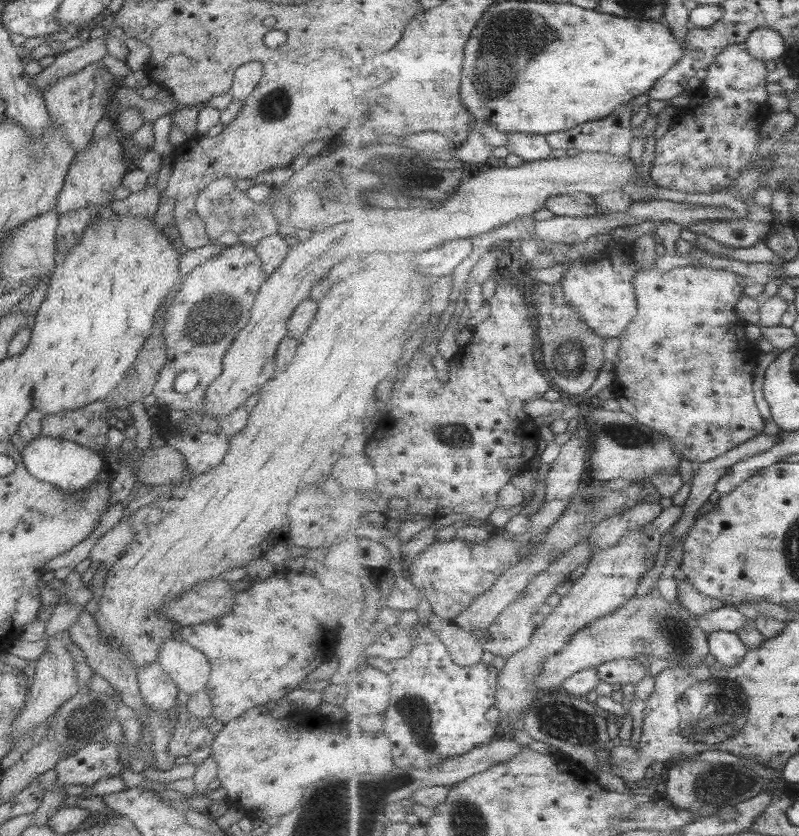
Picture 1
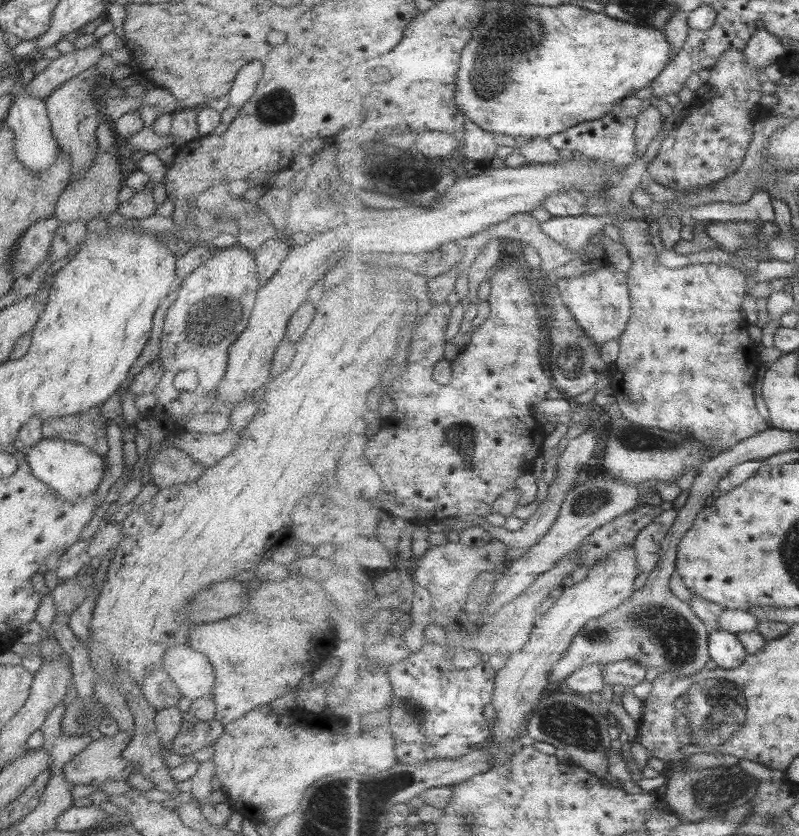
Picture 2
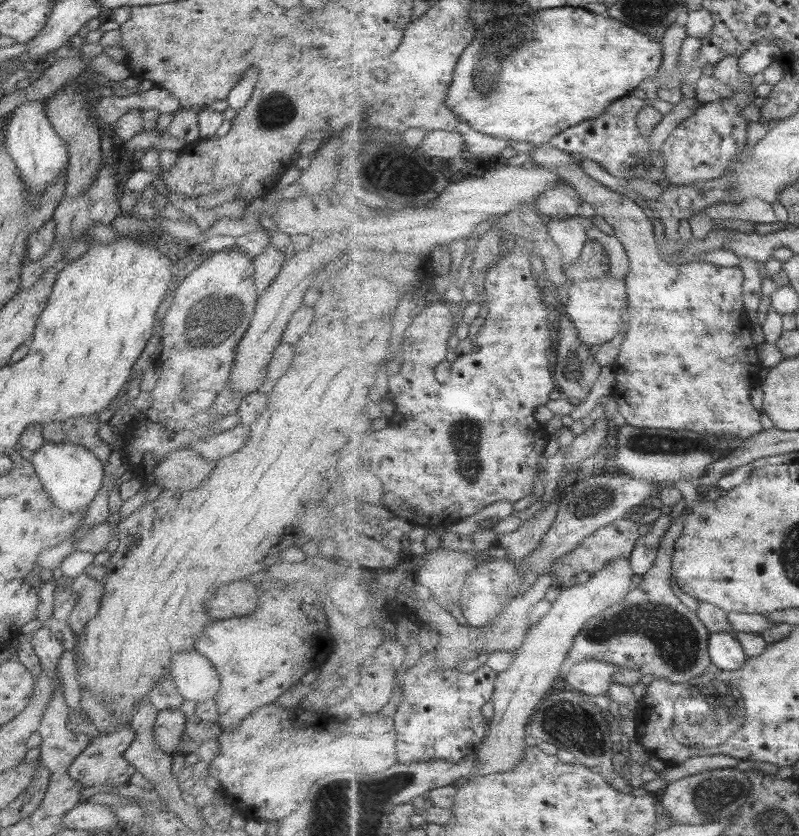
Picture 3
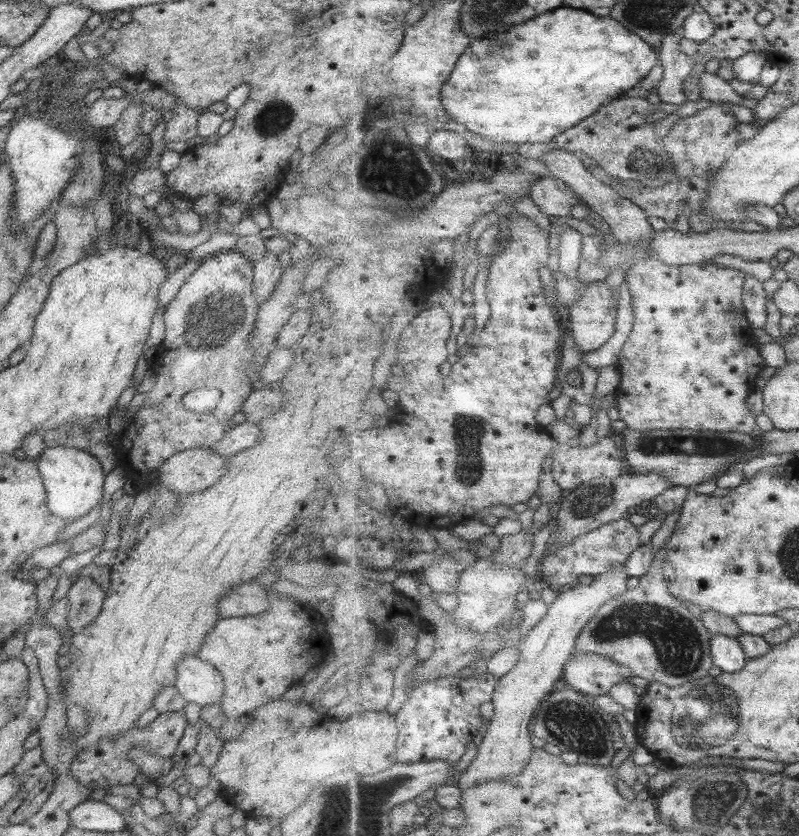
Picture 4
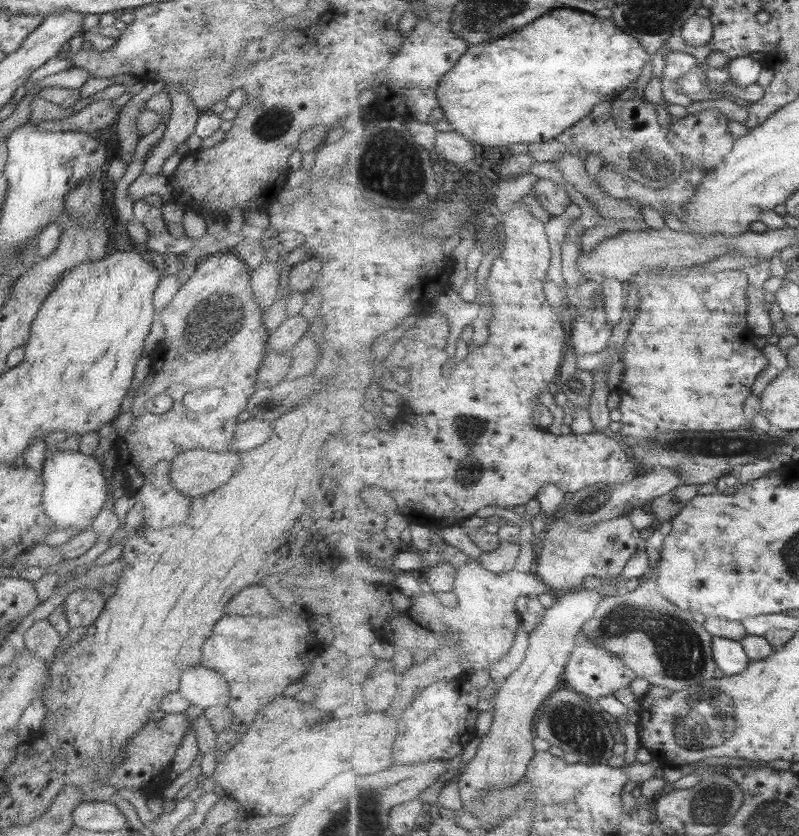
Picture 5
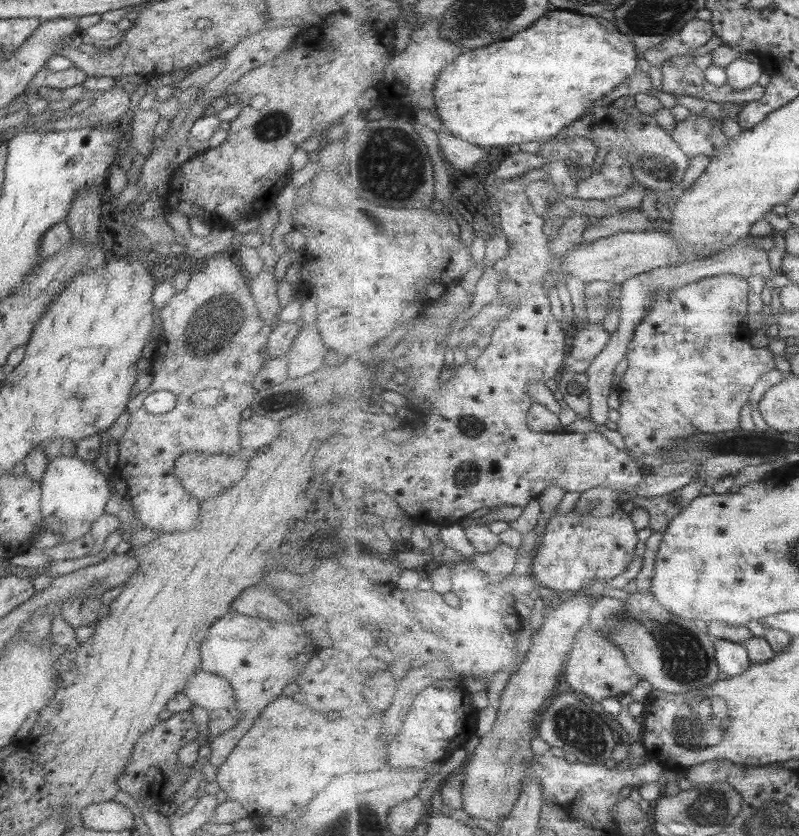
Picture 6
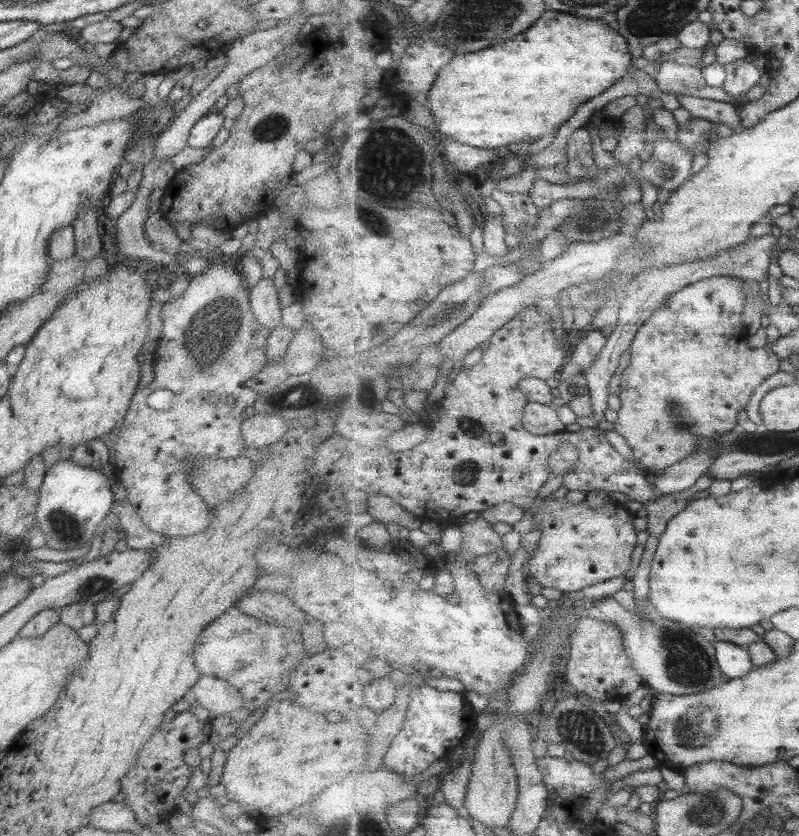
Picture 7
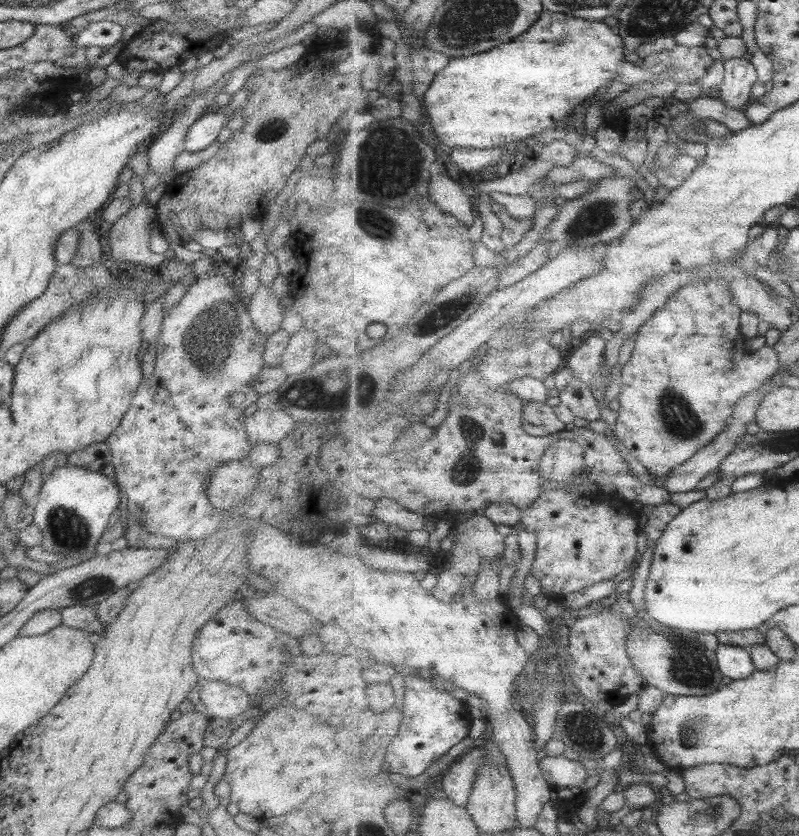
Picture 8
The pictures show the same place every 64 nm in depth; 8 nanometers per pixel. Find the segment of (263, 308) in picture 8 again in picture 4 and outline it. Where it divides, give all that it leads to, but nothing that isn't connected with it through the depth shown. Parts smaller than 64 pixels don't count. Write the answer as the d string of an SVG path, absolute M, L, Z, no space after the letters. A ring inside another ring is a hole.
M268 250L253 262L253 269L253 294L258 303L263 303L272 294L284 270L278 255Z

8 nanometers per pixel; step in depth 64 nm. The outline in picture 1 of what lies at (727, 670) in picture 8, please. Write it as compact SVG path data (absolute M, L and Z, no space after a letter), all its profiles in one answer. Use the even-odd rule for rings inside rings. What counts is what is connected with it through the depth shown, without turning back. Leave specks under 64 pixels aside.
M719 631L712 633L709 642L711 654L717 658L718 662L727 665L742 664L748 651L750 651L749 646L734 632Z

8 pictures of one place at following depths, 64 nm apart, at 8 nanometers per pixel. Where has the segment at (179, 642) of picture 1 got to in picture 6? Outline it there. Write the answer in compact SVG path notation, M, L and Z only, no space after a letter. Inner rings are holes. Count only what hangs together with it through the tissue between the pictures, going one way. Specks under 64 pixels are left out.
M197 670L187 678L183 694L200 708L212 710L232 709L237 703L237 689L224 677L207 670Z

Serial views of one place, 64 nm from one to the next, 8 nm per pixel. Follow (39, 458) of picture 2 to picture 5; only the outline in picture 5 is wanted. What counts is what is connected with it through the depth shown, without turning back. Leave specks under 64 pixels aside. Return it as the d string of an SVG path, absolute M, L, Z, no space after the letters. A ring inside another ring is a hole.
M79 450L47 451L40 473L43 476L42 506L56 530L71 527L77 535L80 531L90 529L93 518L106 502L108 492L106 476L102 475L98 460Z

